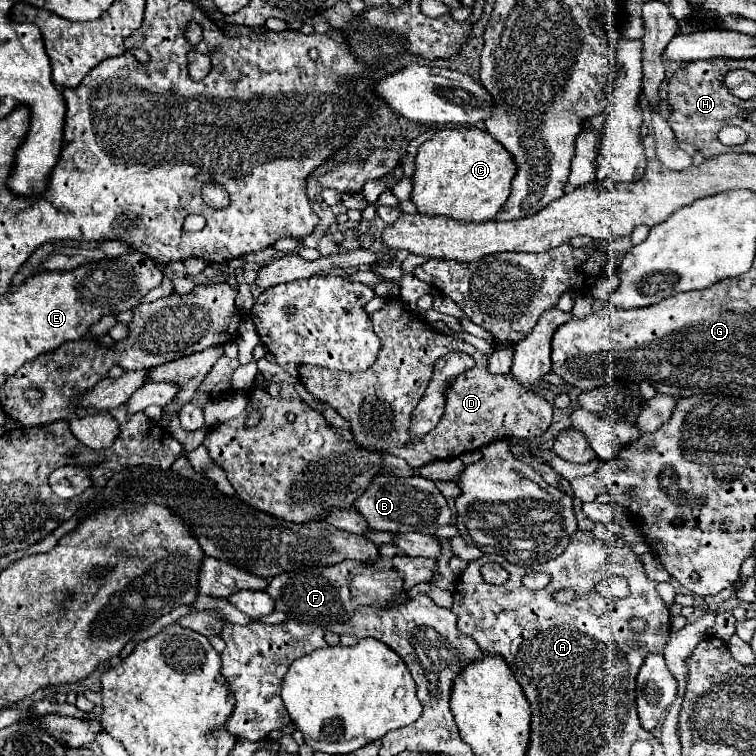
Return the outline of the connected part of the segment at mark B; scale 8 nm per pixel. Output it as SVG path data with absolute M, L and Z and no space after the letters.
M380 475L374 479L374 487L366 491L354 505L356 511L376 531L388 531L388 533L418 531L424 535L434 535L438 527L452 523L452 511L448 507L448 501L438 491L436 483L424 477L404 479L394 475Z

